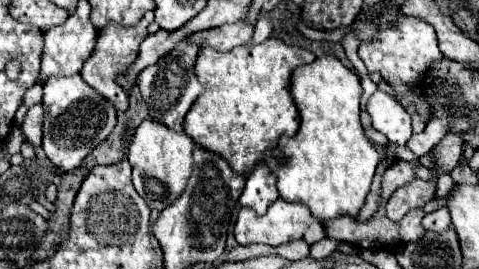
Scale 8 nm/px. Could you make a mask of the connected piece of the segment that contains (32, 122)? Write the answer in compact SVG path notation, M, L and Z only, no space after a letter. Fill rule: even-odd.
M42 104L30 106L30 110L24 118L24 124L22 124L22 132L32 146L40 146L40 142L42 142L42 122L44 122Z

